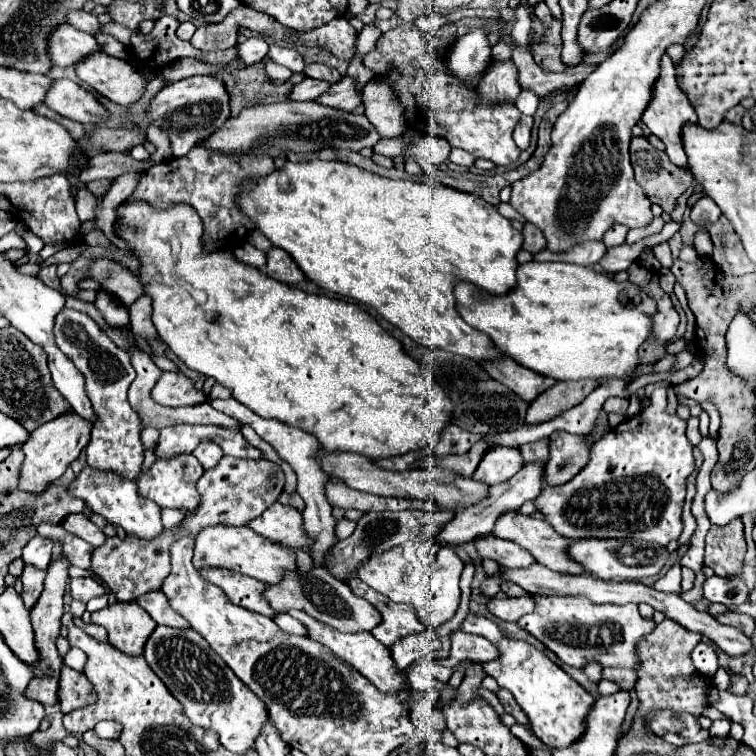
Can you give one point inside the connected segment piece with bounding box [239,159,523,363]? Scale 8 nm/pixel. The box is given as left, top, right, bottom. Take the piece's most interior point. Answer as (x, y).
(400, 247)

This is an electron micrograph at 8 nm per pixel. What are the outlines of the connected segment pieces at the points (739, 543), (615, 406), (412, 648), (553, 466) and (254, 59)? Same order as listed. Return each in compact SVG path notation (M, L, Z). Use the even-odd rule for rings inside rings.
M739 519L725 527L713 525L707 533L705 565L711 567L719 577L739 575L745 549L747 547L743 539L743 523Z
M613 397L613 399L607 399L605 405L603 405L603 411L609 415L609 413L625 413L629 401L627 399L619 399L619 397Z
M421 631L397 639L391 645L391 655L397 661L397 669L407 669L413 661L441 651L441 639L435 631Z
M571 433L551 435L549 461L545 469L547 485L563 485L571 481L587 465L591 443L591 437Z
M255 35L251 39L247 39L245 43L237 45L237 55L247 63L247 65L253 65L253 63L259 63L265 59L267 55L267 43Z

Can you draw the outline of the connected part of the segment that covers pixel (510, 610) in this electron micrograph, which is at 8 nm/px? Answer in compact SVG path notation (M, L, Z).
M523 595L523 597L517 597L517 599L511 599L511 597L507 597L507 599L491 599L489 603L487 603L487 609L495 615L495 617L499 617L499 619L503 619L503 621L517 621L519 617L523 617L523 615L527 615L527 613L531 613L533 611L533 599L531 599L531 595Z

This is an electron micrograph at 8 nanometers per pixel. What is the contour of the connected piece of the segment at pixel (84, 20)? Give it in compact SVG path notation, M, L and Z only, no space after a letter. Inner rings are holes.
M71 11L69 13L69 23L79 31L87 31L89 35L97 35L99 27L101 27L97 17L93 13L87 13L87 11Z

